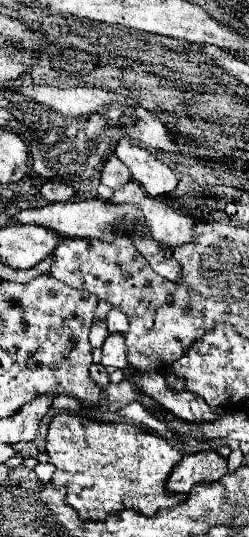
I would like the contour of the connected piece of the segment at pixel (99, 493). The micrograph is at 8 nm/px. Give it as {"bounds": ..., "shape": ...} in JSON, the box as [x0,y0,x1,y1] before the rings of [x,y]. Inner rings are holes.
{"bounds":[46,412,228,520],"shape":[[[64,412],[56,414],[50,422],[46,452],[50,456],[50,464],[56,466],[52,486],[66,488],[66,502],[82,520],[104,520],[108,514],[124,508],[136,510],[144,516],[154,516],[158,508],[168,508],[182,502],[186,498],[184,494],[190,492],[194,484],[216,482],[228,472],[226,460],[218,452],[204,450],[182,458],[174,444],[140,426],[100,422],[88,416]]]}

